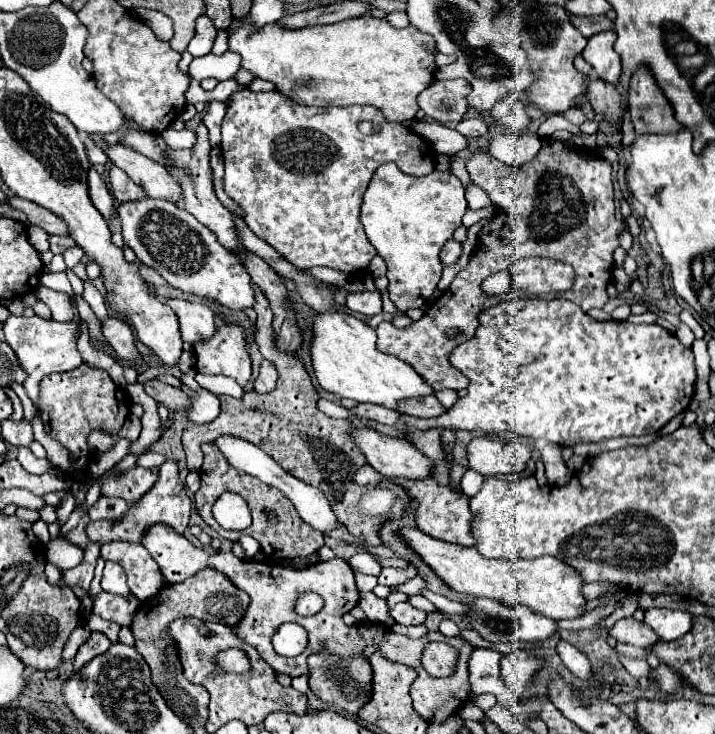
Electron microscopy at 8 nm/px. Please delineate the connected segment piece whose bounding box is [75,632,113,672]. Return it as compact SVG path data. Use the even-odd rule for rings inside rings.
M93 632L93 634L89 636L89 640L79 648L79 652L77 652L77 656L75 656L75 672L77 672L79 668L83 668L91 658L107 652L111 644L113 644L113 642L109 642L109 638L107 638L103 632Z

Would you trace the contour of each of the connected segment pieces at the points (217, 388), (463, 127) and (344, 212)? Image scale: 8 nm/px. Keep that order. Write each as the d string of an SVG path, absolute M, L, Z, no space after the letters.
M197 374L195 378L199 382L201 388L213 392L213 394L229 394L233 398L243 398L245 390L231 378L225 376L205 376L205 374Z
M467 118L467 120L463 120L463 122L457 124L457 130L463 136L469 136L469 138L473 138L473 136L485 136L489 132L487 124L481 118Z
M239 90L229 96L221 134L225 194L241 206L243 220L249 224L251 232L271 244L287 262L303 270L327 266L353 276L367 274L367 268L377 252L365 236L359 212L373 172L387 162L397 164L401 172L411 176L423 176L435 170L435 152L431 158L423 138L403 124L387 122L375 106L313 108L301 106L277 90Z

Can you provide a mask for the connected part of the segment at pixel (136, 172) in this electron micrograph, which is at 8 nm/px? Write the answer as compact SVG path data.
M91 134L91 138L117 168L127 172L127 176L145 190L149 198L163 198L173 204L179 204L179 184L171 180L171 176L161 164L155 164L155 160L147 160L147 156L135 152L133 148L127 148L125 144L107 144L105 136Z

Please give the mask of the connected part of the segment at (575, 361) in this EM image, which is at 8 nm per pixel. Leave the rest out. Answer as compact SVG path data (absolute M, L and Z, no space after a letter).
M525 298L525 300L509 300L501 302L497 306L485 308L479 314L479 328L475 330L475 336L457 348L451 350L449 362L455 370L459 370L463 376L469 378L467 394L457 400L457 404L443 416L439 418L429 418L429 420L419 420L413 416L400 414L399 421L409 428L455 428L455 430L481 430L481 432L513 432L515 436L523 438L533 438L533 440L549 440L559 446L573 446L577 442L601 442L609 438L619 438L619 436L643 436L657 432L663 428L675 414L683 412L695 392L695 364L693 364L693 352L677 340L677 336L659 324L631 324L627 320L617 322L617 320L607 320L599 322L591 318L589 314L581 312L577 304L571 304L565 298L553 298L553 300L543 300L543 298Z

